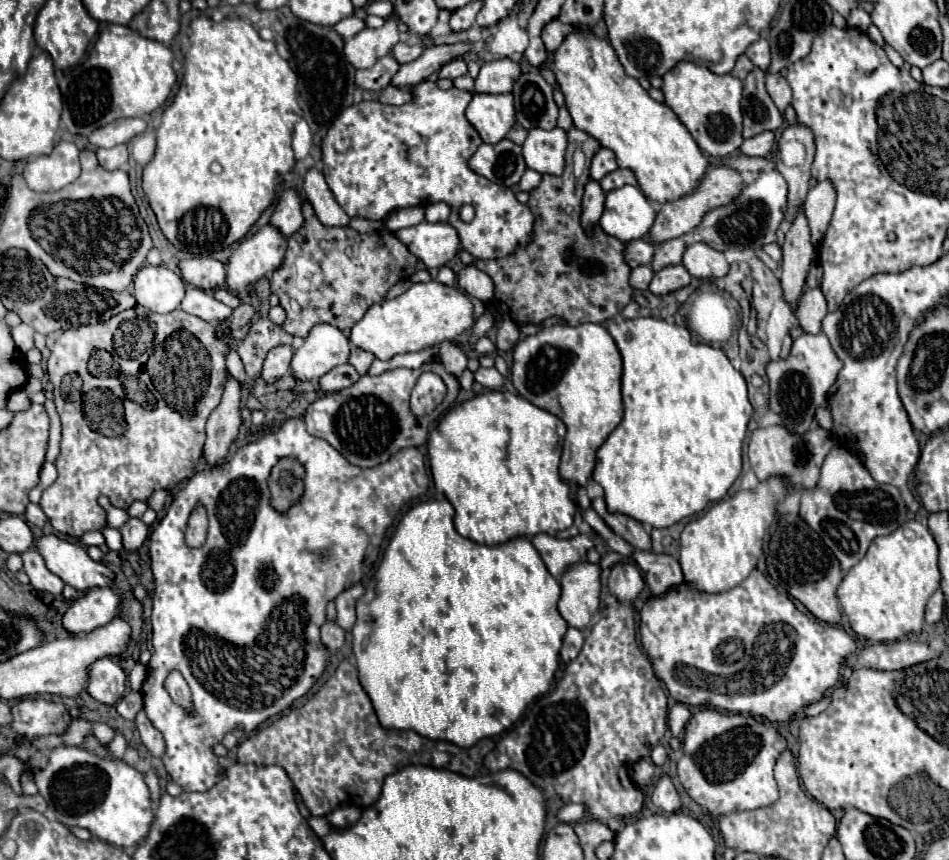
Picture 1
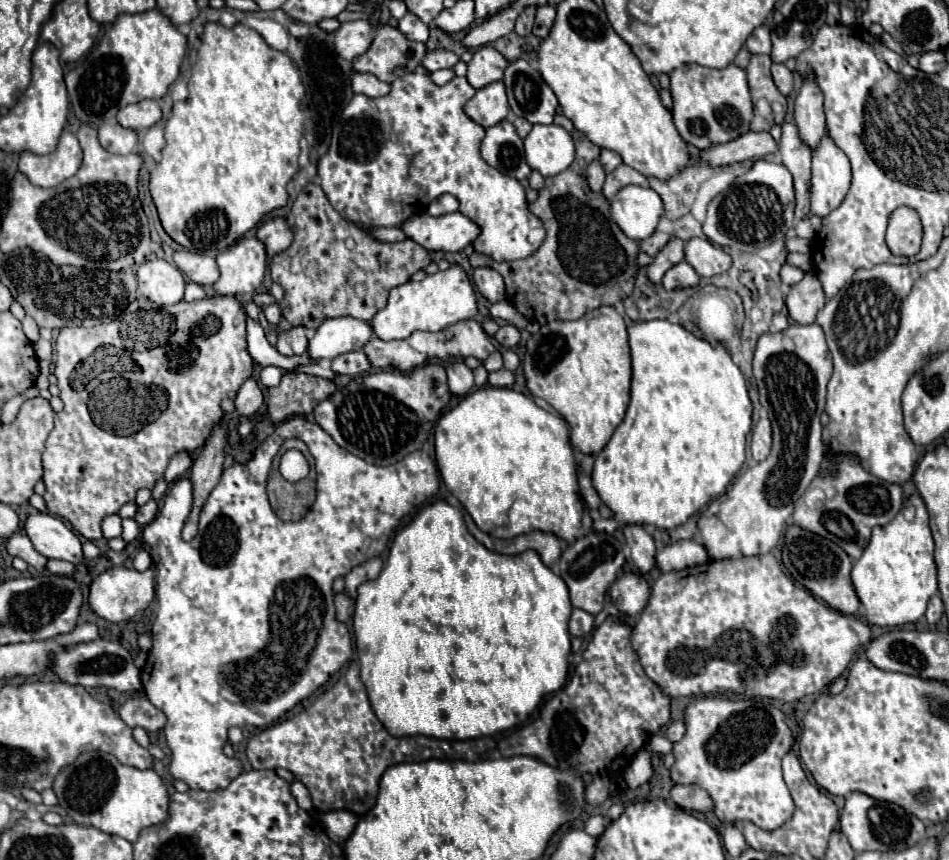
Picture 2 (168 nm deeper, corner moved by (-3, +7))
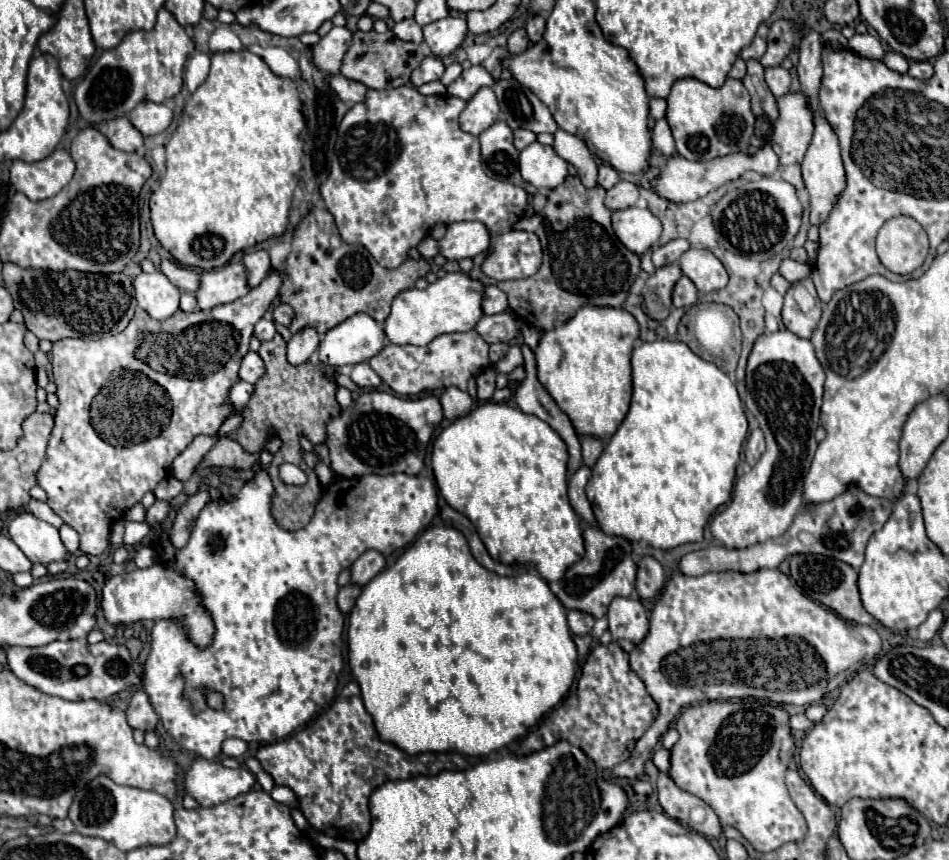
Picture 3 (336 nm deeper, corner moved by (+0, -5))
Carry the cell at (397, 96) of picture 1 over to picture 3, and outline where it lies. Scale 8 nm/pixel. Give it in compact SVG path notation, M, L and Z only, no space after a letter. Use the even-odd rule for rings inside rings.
M334 74L334 76L328 76L328 86L336 92L336 96L344 102L362 102L366 98L366 86L360 84L360 82L354 82L354 80L348 80L344 78L342 74Z

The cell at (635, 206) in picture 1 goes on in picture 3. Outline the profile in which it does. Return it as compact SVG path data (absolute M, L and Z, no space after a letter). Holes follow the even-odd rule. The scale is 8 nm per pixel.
M628 208L612 214L612 228L618 240L634 254L644 254L658 244L662 234L660 220L646 208Z

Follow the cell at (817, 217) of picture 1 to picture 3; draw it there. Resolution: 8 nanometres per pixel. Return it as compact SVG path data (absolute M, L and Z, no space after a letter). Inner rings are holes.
M820 110L814 112L814 136L812 136L812 142L804 156L804 162L802 162L802 176L806 182L808 194L810 194L810 224L820 226L832 212L842 190L846 188L846 176L844 176L842 158L840 158L840 144L838 144L838 138L836 138L832 126L828 124L828 120L824 118L824 114Z

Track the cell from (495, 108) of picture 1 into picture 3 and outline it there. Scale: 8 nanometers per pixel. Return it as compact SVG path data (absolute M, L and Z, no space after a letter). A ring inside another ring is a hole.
M484 86L470 98L466 108L462 110L460 128L468 134L478 136L480 132L484 132L488 126L492 126L498 120L498 112L500 108L492 88Z

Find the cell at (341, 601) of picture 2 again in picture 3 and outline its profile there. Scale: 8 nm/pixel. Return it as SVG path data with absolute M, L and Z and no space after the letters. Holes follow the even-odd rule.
M348 584L348 586L340 588L340 594L338 594L338 606L340 606L340 610L342 610L344 614L352 610L352 606L354 606L354 602L356 602L360 590L362 590L362 586L358 586L358 584Z

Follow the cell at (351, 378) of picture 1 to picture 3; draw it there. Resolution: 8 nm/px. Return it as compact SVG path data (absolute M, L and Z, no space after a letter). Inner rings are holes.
M368 362L356 364L356 366L352 368L350 378L352 378L360 388L380 388L380 386L382 386L380 376L370 368Z

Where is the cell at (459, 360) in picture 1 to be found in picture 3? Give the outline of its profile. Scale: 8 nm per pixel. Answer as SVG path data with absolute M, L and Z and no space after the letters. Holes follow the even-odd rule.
M446 388L440 396L440 404L444 410L444 418L456 420L456 418L462 418L464 414L468 414L472 410L474 400L470 398L468 392L462 392L458 388Z

